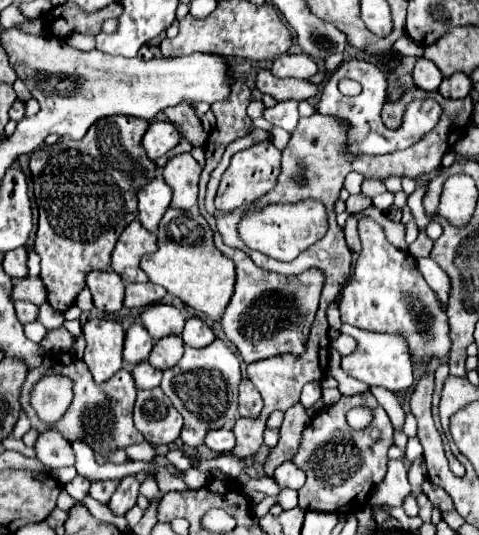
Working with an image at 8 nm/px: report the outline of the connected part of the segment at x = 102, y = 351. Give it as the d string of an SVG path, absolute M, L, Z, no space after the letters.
M94 318L82 326L82 334L86 338L86 352L84 362L90 368L94 380L106 382L114 376L122 366L122 346L124 346L124 328L120 322Z

